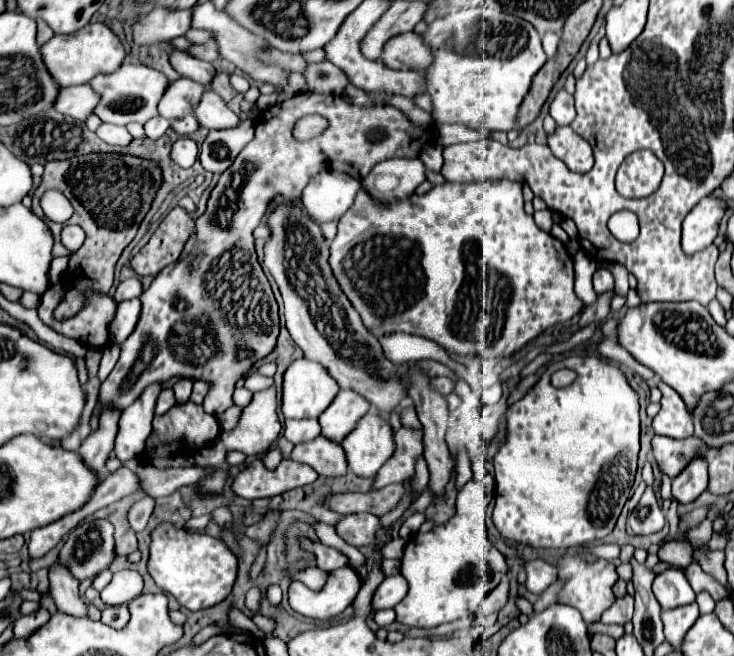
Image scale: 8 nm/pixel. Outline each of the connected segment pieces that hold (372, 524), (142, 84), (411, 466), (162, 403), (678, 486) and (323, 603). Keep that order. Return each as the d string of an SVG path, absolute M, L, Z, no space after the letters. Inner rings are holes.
M371 513L345 515L335 525L337 535L353 547L363 547L363 539L373 539L379 529L381 529L381 521Z
M123 63L115 73L111 75L99 75L91 79L91 87L101 95L101 103L95 109L95 115L113 125L127 125L127 123L141 123L145 125L149 119L157 117L157 105L163 97L163 93L169 87L169 79L145 65L133 65L133 63Z
M401 427L397 431L397 447L393 457L379 469L373 489L381 489L391 483L403 483L415 475L415 463L423 457L423 429Z
M163 389L161 391L161 395L159 395L159 399L157 399L157 409L155 409L155 413L161 417L161 415L165 415L171 407L175 407L175 393L173 393L173 389Z
M693 457L691 463L673 479L673 495L679 503L695 501L707 487L707 461L705 457Z
M353 567L337 569L335 573L329 573L327 585L317 593L303 583L291 583L289 605L303 617L327 621L343 613L353 603L359 589L359 575Z

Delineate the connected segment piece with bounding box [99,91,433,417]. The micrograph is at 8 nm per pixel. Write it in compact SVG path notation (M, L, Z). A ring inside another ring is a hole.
M311 91L265 109L259 115L253 141L249 141L231 169L227 169L213 187L207 209L197 217L195 233L187 239L181 259L175 261L169 273L165 267L155 275L151 287L139 297L143 309L137 327L121 343L121 357L99 391L103 407L111 403L117 409L125 409L151 381L169 381L171 377L191 377L209 383L211 391L203 407L215 417L233 407L235 383L251 371L255 361L265 359L275 349L279 337L279 313L271 285L259 263L255 259L247 261L247 253L255 257L253 231L263 219L269 201L279 193L283 193L287 201L297 201L309 177L321 169L347 169L351 177L363 179L385 159L417 157L431 137L431 127L415 127L391 105L359 109L345 103L343 97ZM309 113L325 115L329 119L327 131L309 141L293 139L291 129L295 121ZM375 129L383 133L381 147L375 147L371 141L371 131ZM239 249L247 253L239 253ZM209 271L211 277L207 277ZM223 295L235 295L225 301L229 301L227 309L231 309L235 317L247 317L247 321L239 321L243 327L229 321L229 311L221 307Z

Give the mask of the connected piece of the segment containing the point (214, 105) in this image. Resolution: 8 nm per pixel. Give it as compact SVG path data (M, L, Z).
M207 93L207 97L203 97L203 101L197 105L195 115L205 129L233 129L241 125L241 119L217 93Z

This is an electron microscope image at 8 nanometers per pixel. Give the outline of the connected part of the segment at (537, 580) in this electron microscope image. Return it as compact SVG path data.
M529 559L525 561L525 571L527 571L527 583L525 587L531 593L543 593L551 583L555 583L559 579L557 567L549 561L543 559Z

